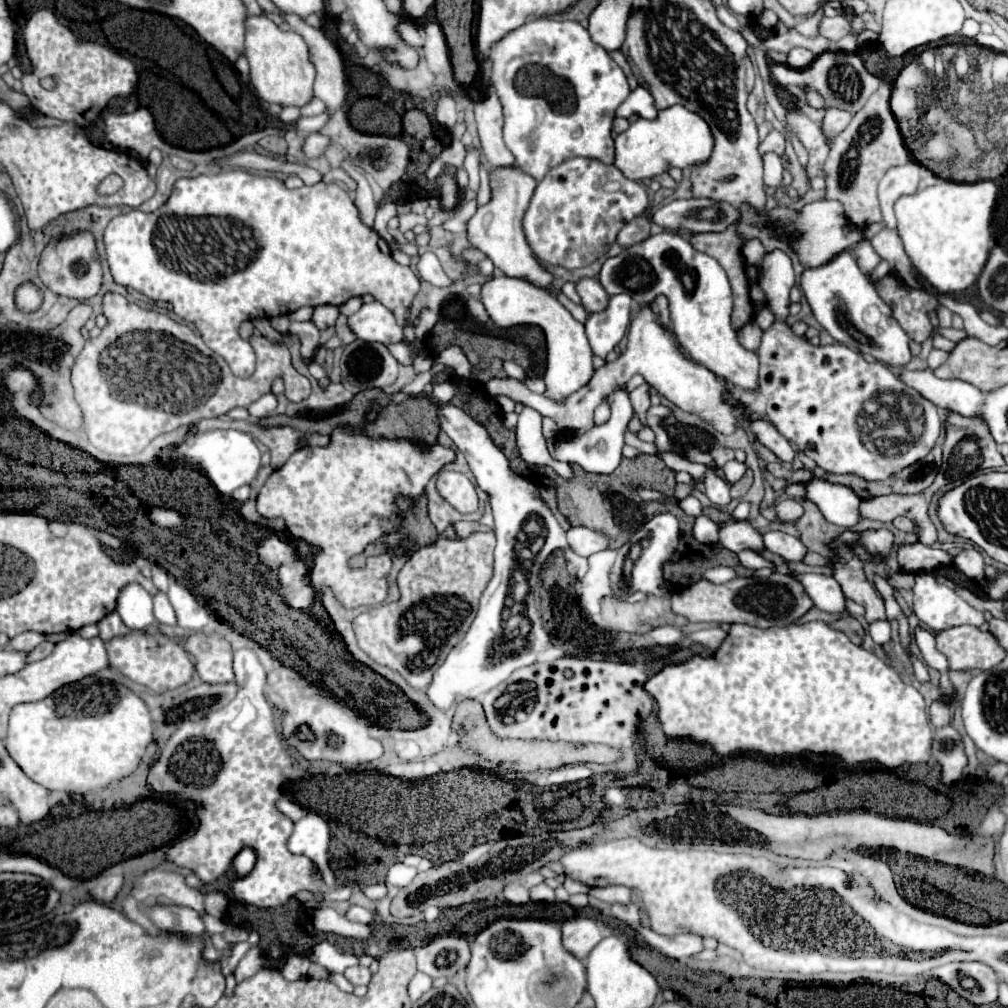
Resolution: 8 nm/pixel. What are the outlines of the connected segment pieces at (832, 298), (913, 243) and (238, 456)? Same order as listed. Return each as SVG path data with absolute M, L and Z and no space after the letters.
M842 251L842 255L836 255L822 267L806 267L802 273L802 291L818 323L838 343L868 353L890 367L904 367L912 361L908 335L892 317L890 307L880 299L868 275L858 269L850 251Z
M940 181L924 191L898 199L896 219L904 249L918 273L940 293L962 291L980 277L988 253L994 247L990 233L994 201L996 185L992 181Z
M236 429L190 433L186 441L172 451L172 457L184 459L186 463L192 463L196 467L200 465L222 495L230 495L234 489L250 485L260 471L260 449L256 447L256 441L248 433Z

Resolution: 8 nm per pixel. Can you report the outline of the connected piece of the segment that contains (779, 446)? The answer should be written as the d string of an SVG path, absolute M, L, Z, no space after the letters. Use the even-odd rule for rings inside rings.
M754 421L752 423L752 431L756 433L758 441L768 447L780 461L784 463L792 463L794 461L794 449L792 445L776 431L776 427L768 421Z

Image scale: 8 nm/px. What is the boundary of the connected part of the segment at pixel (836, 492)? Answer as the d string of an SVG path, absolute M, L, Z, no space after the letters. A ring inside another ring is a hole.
M810 479L810 483L804 483L804 487L806 487L806 497L818 505L828 523L850 529L860 519L858 513L860 501L858 495L850 491L850 487L836 485L824 479Z

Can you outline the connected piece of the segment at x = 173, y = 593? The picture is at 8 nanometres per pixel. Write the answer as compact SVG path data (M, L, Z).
M172 583L168 589L168 597L170 597L170 603L176 611L178 625L182 629L200 631L208 625L208 611L192 597L192 593L186 587Z

